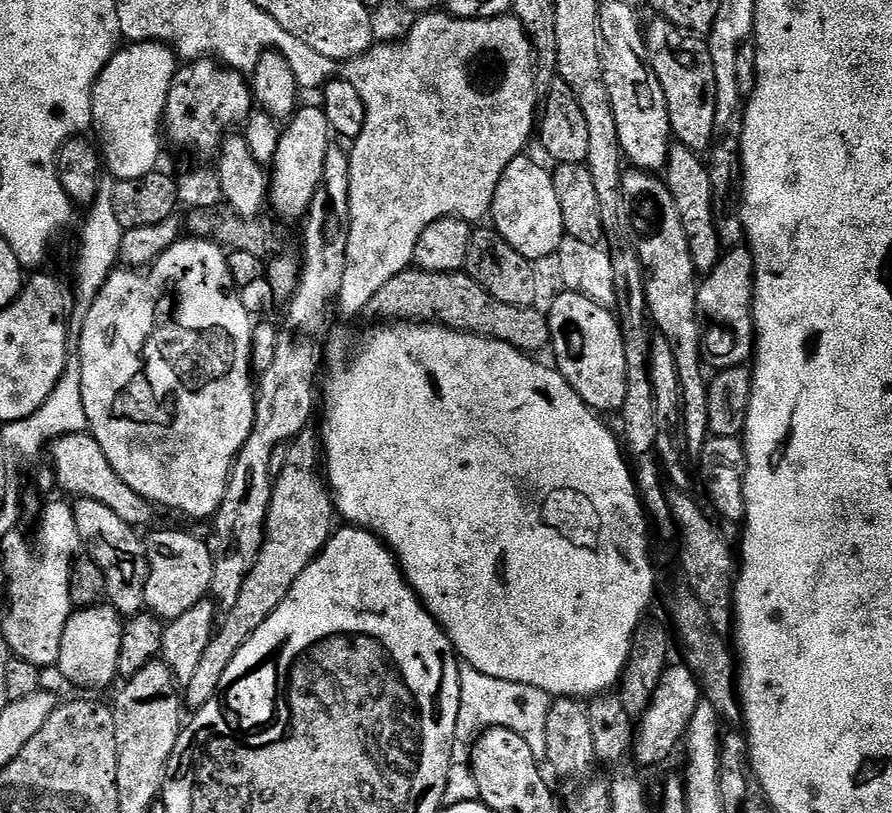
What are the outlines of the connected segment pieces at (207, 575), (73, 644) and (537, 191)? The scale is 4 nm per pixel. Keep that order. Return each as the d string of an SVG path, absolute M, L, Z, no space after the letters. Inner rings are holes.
M152 532L146 536L148 550L148 581L146 582L147 611L165 622L172 621L190 610L209 595L212 575L218 567L214 552L188 532Z
M109 604L73 611L62 636L57 663L57 668L66 675L69 685L106 686L114 678L117 679L124 625L120 611Z
M528 154L516 156L514 162L506 166L498 182L498 190L494 190L490 224L507 244L514 246L514 250L518 250L518 254L522 254L526 259L539 262L547 256L555 257L559 253L560 244L566 238L566 233L562 222L562 206L558 202L558 190L554 190L552 172L544 169L538 161L531 160Z

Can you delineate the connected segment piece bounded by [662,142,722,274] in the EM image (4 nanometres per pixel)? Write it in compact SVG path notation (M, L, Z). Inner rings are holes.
M676 142L668 151L668 163L663 169L662 176L678 206L678 214L682 214L682 230L686 230L690 258L694 262L697 273L712 272L714 266L720 261L722 245L716 229L714 186L710 186L707 163L702 159L701 153L690 150L685 144Z

